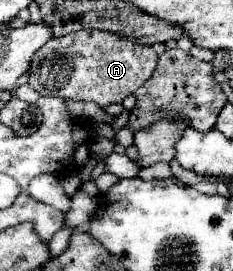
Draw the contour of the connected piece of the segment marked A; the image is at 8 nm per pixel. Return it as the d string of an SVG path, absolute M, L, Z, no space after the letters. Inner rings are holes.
M83 29L50 39L35 53L28 70L28 86L42 96L96 102L104 108L134 94L150 78L154 68L156 52L152 46L136 44L106 30Z

